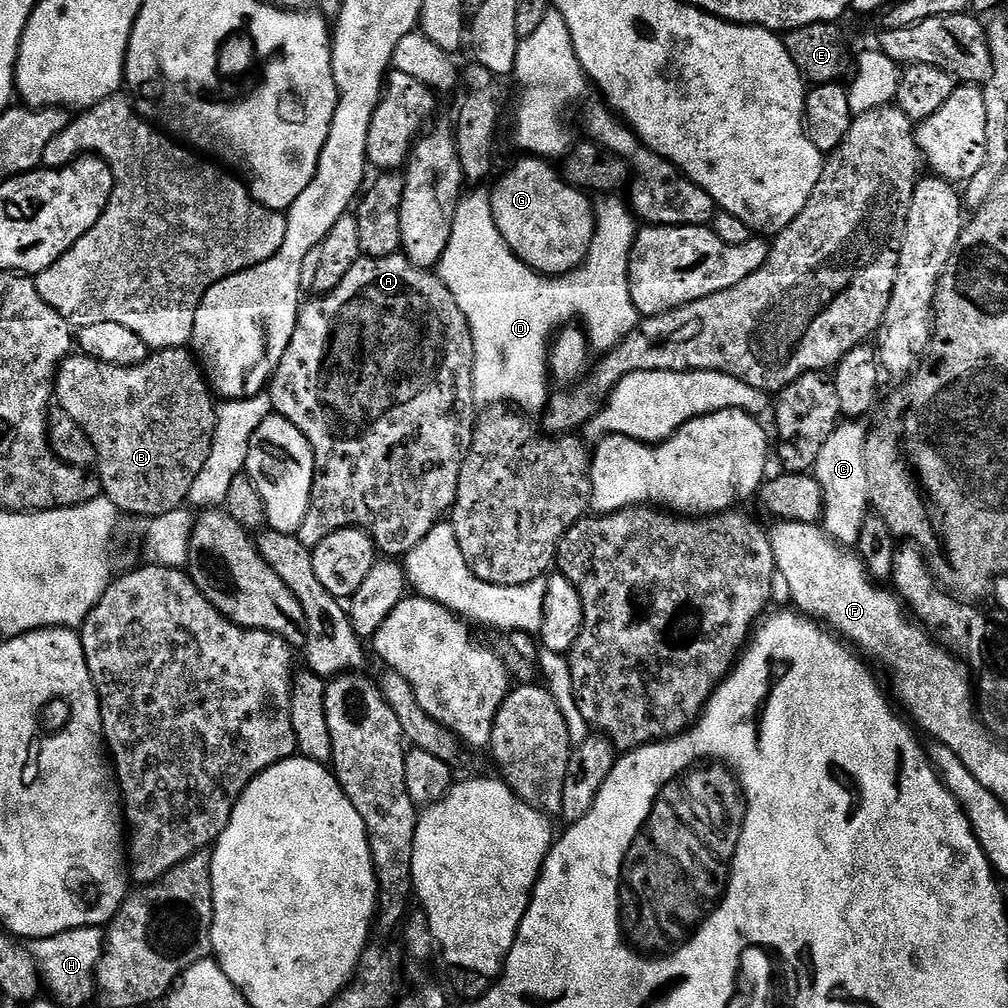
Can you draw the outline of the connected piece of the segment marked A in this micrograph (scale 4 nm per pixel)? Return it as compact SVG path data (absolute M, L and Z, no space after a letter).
M403 254L386 258L361 255L360 260L350 266L346 278L342 278L330 294L316 296L301 307L294 326L294 338L290 338L290 346L286 346L286 354L282 354L272 374L270 395L273 413L294 422L294 426L302 430L306 442L310 442L316 463L310 506L306 510L306 518L302 518L302 526L294 534L302 546L317 548L322 538L330 538L330 534L338 530L360 528L368 533L385 557L404 558L414 551L422 538L426 538L426 534L430 534L430 530L434 530L436 524L449 515L452 505L456 503L464 455L468 453L476 432L478 405L474 398L474 338L470 322L466 322L466 314L462 314L458 302L454 302L454 294L450 294L435 271L410 263Z

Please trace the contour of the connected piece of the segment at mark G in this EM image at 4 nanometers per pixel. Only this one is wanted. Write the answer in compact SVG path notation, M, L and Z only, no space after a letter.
M531 154L525 155L504 177L497 188L491 189L492 217L510 250L528 268L533 268L541 276L555 278L583 265L596 233L596 209L589 193L564 183L559 171L551 168L549 161Z

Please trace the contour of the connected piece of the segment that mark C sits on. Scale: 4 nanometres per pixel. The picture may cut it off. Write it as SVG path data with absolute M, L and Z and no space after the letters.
M849 419L837 424L836 429L826 438L814 469L815 478L822 486L824 495L822 527L840 546L856 545L862 522L870 514L866 474L866 442L869 429L863 428L862 424L859 419Z

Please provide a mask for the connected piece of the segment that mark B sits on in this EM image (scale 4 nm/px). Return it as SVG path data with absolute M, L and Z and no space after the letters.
M187 347L153 351L148 361L138 366L110 366L83 354L73 354L60 361L54 400L94 442L94 468L100 477L102 494L114 502L117 512L155 518L185 507L194 478L202 474L202 466L210 458L217 409L201 365Z

